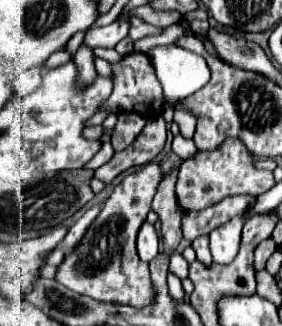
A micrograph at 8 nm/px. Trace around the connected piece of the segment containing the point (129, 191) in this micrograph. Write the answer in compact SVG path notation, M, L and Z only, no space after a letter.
M146 164L136 174L126 176L114 188L112 196L106 200L96 220L88 226L78 246L72 252L64 254L64 260L56 270L56 282L100 302L134 308L150 306L156 292L152 286L148 264L144 264L136 254L136 236L150 212L150 202L156 194L160 180L162 170L158 164Z

